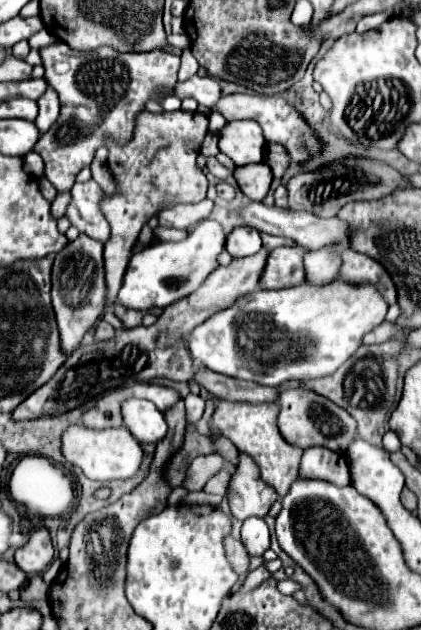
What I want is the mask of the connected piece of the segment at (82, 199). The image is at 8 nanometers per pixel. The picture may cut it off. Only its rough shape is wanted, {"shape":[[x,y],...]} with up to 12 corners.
{"shape":[[95,179],[75,183],[65,215],[81,233],[105,243],[109,223]]}

